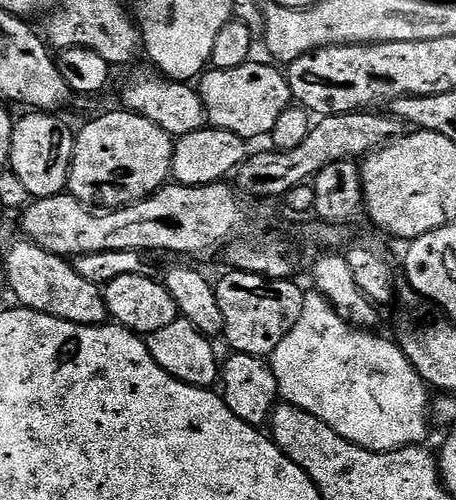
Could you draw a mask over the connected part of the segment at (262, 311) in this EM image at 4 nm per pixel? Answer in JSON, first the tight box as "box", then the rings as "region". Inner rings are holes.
{"box":[215,269,306,358],"region":[[[230,269],[228,273],[215,282],[228,349],[256,358],[273,355],[283,336],[295,328],[295,320],[299,320],[299,312],[303,312],[306,291],[300,290],[293,280],[270,280],[263,274],[248,274],[245,270]]]}

